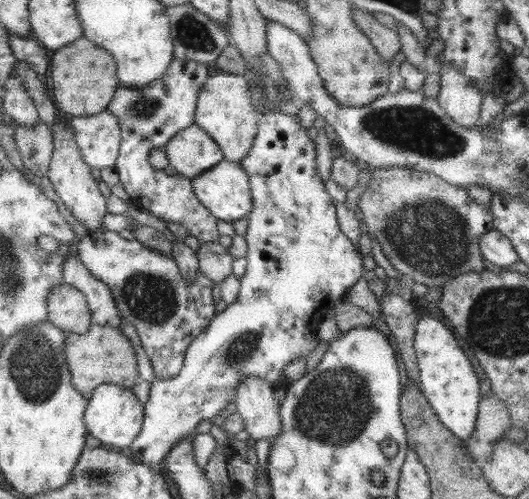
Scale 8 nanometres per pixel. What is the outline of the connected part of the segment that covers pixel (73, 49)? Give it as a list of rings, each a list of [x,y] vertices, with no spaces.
[[[86,36],[51,53],[49,82],[54,103],[73,117],[94,116],[107,111],[121,81],[115,57]]]

